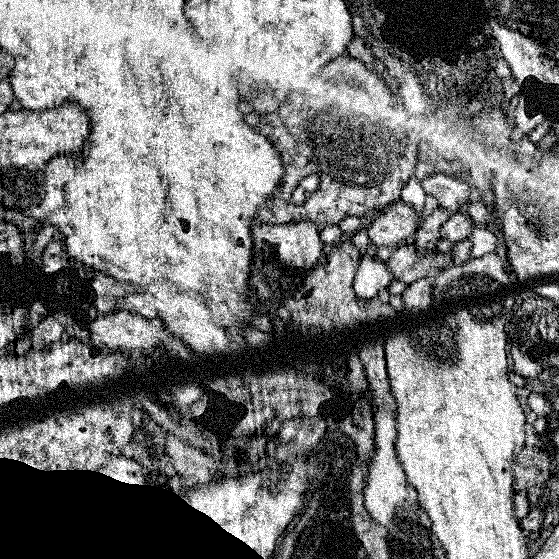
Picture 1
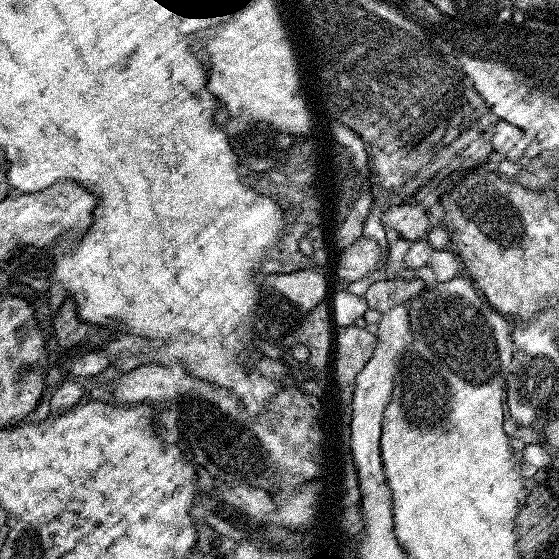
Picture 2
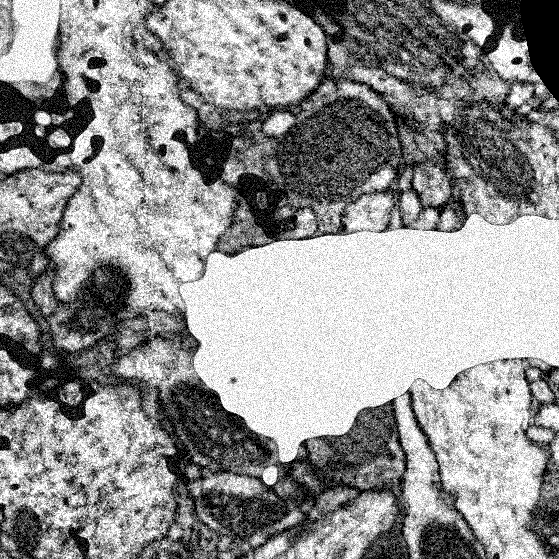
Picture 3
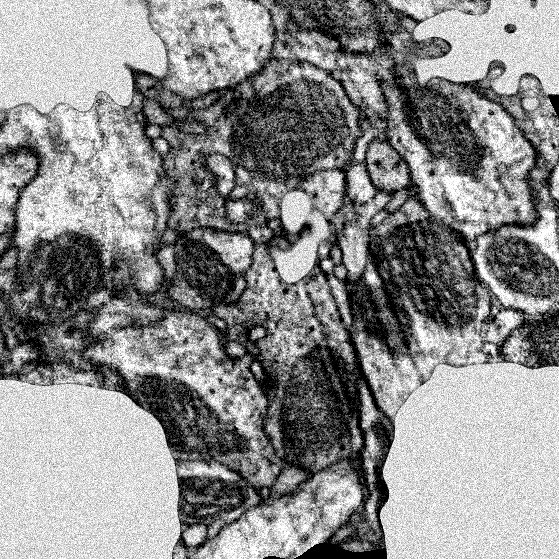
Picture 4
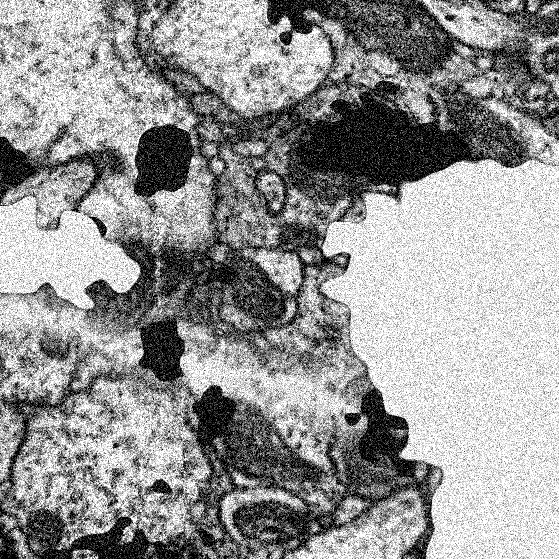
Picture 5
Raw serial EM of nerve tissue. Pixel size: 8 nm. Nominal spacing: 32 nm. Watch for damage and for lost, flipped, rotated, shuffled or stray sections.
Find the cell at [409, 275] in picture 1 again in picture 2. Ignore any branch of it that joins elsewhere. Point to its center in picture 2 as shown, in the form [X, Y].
[382, 296]

